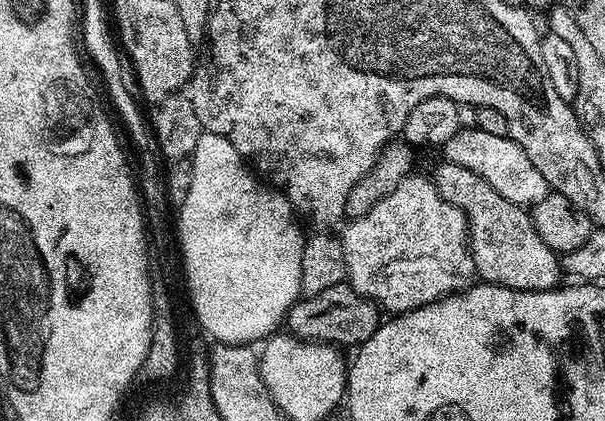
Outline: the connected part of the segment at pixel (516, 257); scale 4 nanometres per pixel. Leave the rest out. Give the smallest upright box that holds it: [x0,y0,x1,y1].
[433,162,560,292]

